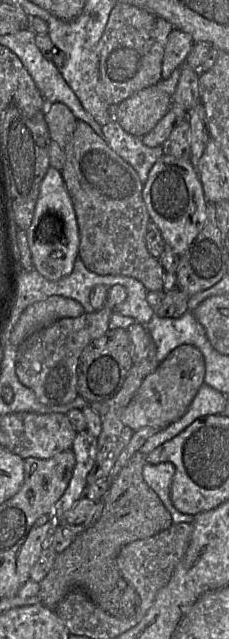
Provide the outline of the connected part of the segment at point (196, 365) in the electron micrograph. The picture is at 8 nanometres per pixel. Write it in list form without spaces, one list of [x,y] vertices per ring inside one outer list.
[[[191,344],[179,345],[159,363],[154,372],[144,378],[136,394],[121,414],[121,422],[134,432],[143,427],[152,427],[158,431],[165,429],[186,413],[201,385],[204,383],[204,376],[205,362],[200,350]]]

